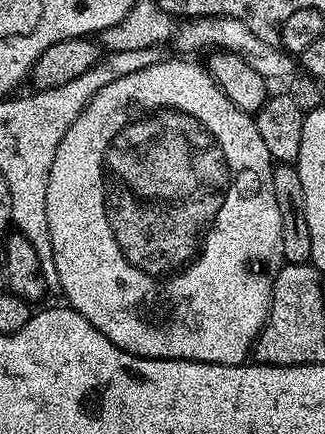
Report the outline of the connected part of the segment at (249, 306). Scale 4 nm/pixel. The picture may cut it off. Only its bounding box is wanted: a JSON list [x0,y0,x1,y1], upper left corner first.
[46,59,284,365]

